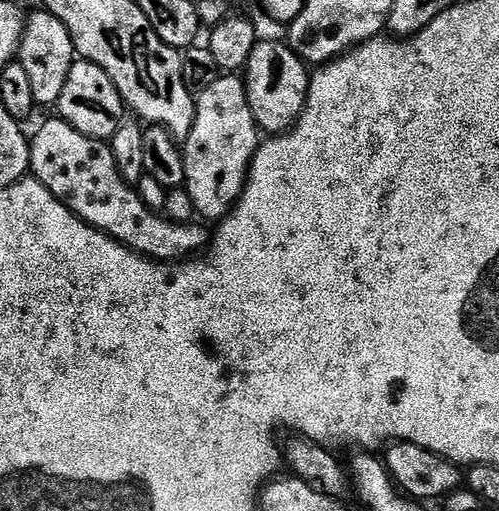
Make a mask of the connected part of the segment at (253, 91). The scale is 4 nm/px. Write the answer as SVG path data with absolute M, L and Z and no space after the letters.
M257 41L256 47L250 52L247 65L242 70L242 77L250 112L254 112L256 125L265 135L284 134L296 125L306 104L310 70L289 48L287 41Z

